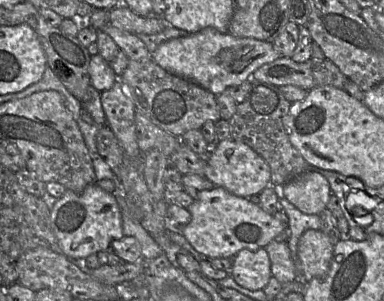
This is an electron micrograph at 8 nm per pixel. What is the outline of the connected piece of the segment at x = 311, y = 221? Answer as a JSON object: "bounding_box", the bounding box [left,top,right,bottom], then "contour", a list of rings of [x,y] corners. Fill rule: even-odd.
{"bounding_box":[274,186,322,260],"contour":[[[283,186],[274,187],[280,199],[280,204],[289,219],[287,244],[291,252],[291,258],[292,260],[298,260],[298,242],[300,237],[309,229],[321,230],[322,221],[319,215],[305,214],[284,198],[282,194]]]}

